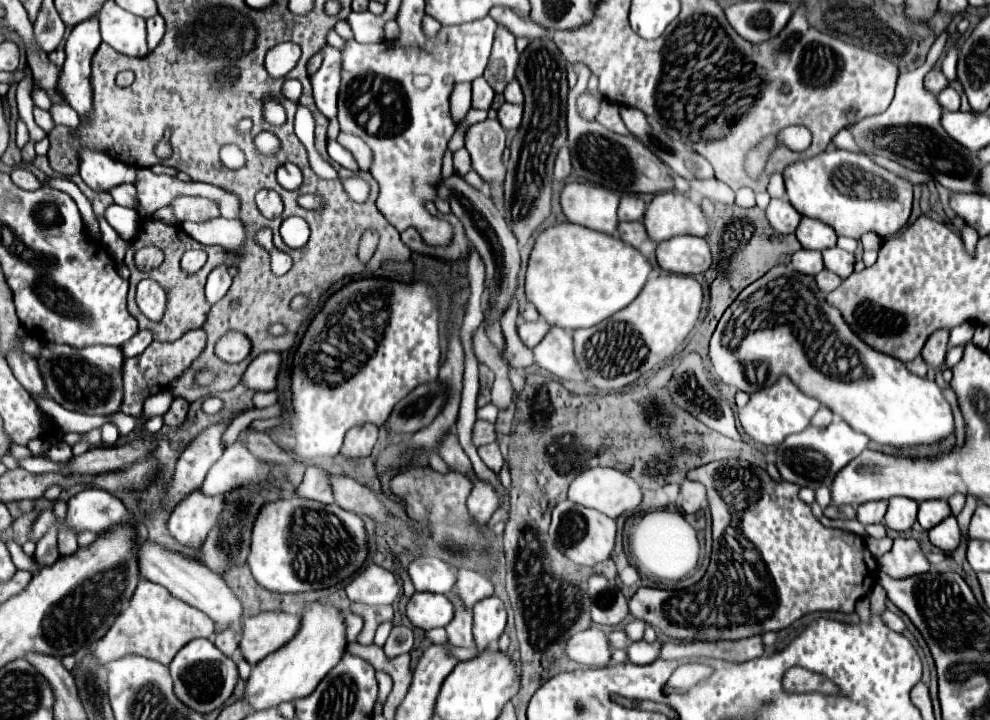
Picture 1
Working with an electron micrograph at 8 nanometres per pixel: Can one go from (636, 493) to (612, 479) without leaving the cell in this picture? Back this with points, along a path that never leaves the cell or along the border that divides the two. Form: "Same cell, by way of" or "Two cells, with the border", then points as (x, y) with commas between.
Same cell, by way of (620, 493)

